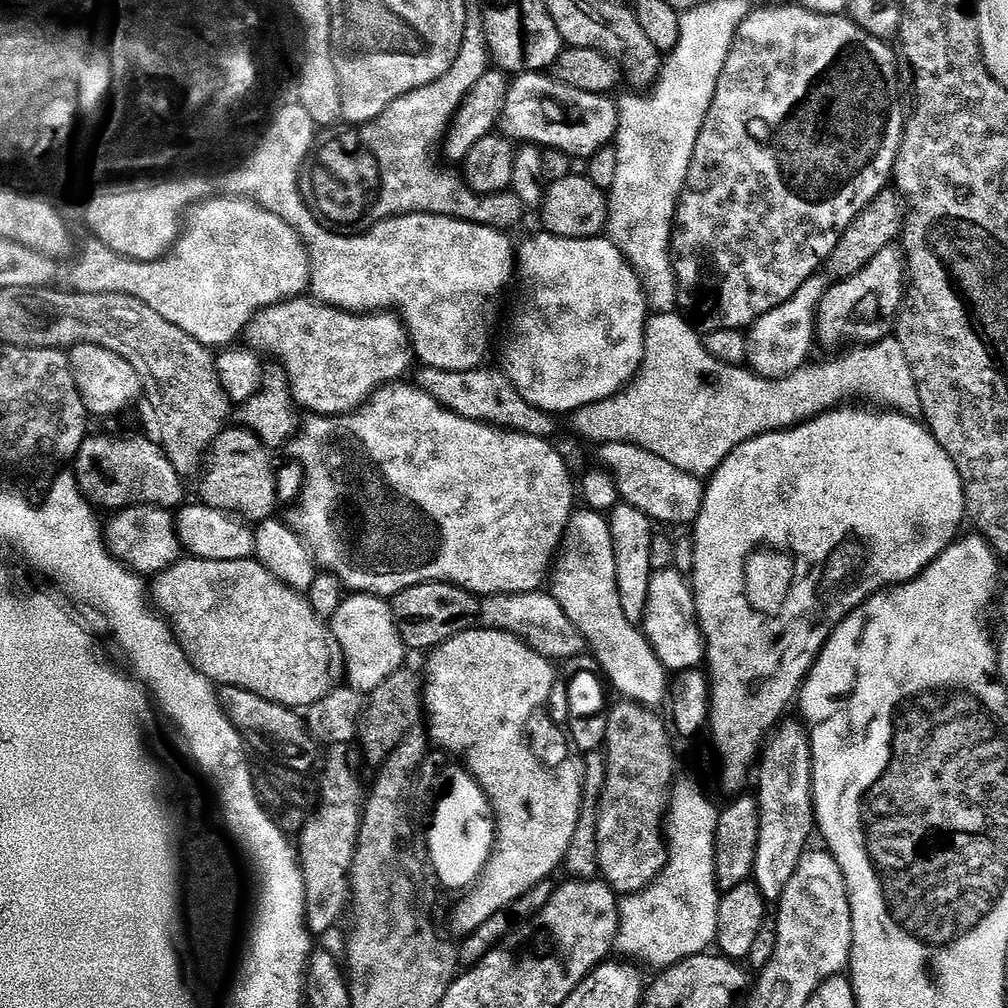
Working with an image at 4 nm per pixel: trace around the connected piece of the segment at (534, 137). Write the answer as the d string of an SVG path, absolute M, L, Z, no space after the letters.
M521 72L509 83L498 128L513 142L562 150L573 158L587 158L615 141L619 107L612 98L608 94L599 96L574 90L574 86L566 86L552 74Z

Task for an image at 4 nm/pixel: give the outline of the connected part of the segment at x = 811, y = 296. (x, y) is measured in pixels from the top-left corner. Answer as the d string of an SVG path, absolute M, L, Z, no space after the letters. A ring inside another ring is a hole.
M817 274L795 292L782 306L762 314L747 329L748 363L747 367L767 380L780 380L798 371L809 363L816 335L816 311L824 295L828 293L830 280L827 275Z

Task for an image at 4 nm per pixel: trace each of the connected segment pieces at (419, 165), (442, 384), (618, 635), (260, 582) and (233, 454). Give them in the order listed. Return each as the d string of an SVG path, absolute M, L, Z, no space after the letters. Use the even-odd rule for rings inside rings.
M472 6L466 18L462 50L458 58L454 58L454 66L450 66L442 78L418 90L410 90L410 94L402 94L402 98L394 98L394 102L390 102L390 106L386 106L386 110L382 110L376 120L359 125L364 131L366 142L380 158L376 186L382 190L382 200L374 210L376 218L368 218L368 222L356 224L356 236L364 235L366 224L372 227L372 220L377 220L374 226L378 226L383 220L392 220L395 216L414 216L418 212L431 216L449 216L478 226L490 226L502 233L507 233L508 228L516 228L523 222L526 205L517 196L504 194L499 200L494 196L480 196L470 190L459 175L451 176L436 165L436 152L438 156L448 125L484 71L484 17L479 7ZM496 203L500 203L500 212L496 212Z
M421 367L414 382L424 393L430 394L436 402L452 413L467 420L490 424L501 430L522 433L526 436L549 439L556 430L555 417L526 402L521 392L509 382L508 376L487 368L470 371L444 371Z
M583 508L584 510L577 509L573 511L571 519L568 520L567 530L564 532L564 538L561 541L561 547L559 549L553 570L550 574L550 595L555 598L560 606L562 606L563 612L568 618L575 624L575 628L582 633L585 640L585 645L589 648L589 651L593 652L599 666L602 668L601 673L605 676L605 679L612 682L613 686L624 696L625 699L632 701L633 703L640 703L644 707L656 708L657 705L668 696L668 671L661 660L656 654L654 654L653 647L650 646L647 636L644 635L643 631L635 624L632 624L626 614L623 613L622 600L618 595L618 584L617 584L617 564L614 558L613 550L613 538L610 534L609 524L607 517L595 511L591 508Z
M182 558L174 566L170 566L165 572L159 572L150 584L150 596L158 609L159 615L166 618L167 623L174 629L174 636L177 641L182 643L184 655L192 661L193 668L201 672L206 678L212 681L213 685L228 684L229 689L241 688L250 690L270 702L278 702L282 706L293 710L305 710L311 706L319 705L320 701L325 700L334 689L341 687L345 679L344 655L342 646L338 646L338 638L334 638L331 627L326 620L319 616L311 608L311 602L307 595L295 592L290 586L286 586L277 576L270 574L266 566L255 558L240 561L208 561L195 558Z
M242 426L226 428L210 447L212 467L199 475L199 501L212 509L240 517L252 524L269 520L275 515L278 502L276 478L270 462L269 449L259 438Z

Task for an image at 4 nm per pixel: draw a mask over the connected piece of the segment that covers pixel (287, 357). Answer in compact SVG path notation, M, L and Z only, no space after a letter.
M297 298L295 300L286 300L282 304L275 304L269 308L264 308L253 318L246 329L246 337L248 336L247 347L256 354L265 352L268 358L275 363L281 364L284 372L288 375L288 385L292 391L293 401L301 409L305 408L305 413L315 414L317 416L341 416L347 412L355 412L360 405L368 401L372 393L377 392L385 384L394 384L401 379L400 376L408 368L408 363L413 363L414 353L412 345L408 339L408 330L404 326L404 321L396 314L357 314L355 312L344 312L340 308L331 308L328 304L321 304L315 298Z

